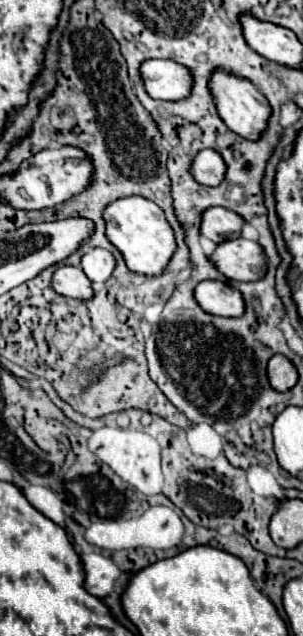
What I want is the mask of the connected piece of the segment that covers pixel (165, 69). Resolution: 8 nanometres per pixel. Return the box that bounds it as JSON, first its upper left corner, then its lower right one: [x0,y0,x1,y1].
[140,60,192,100]

